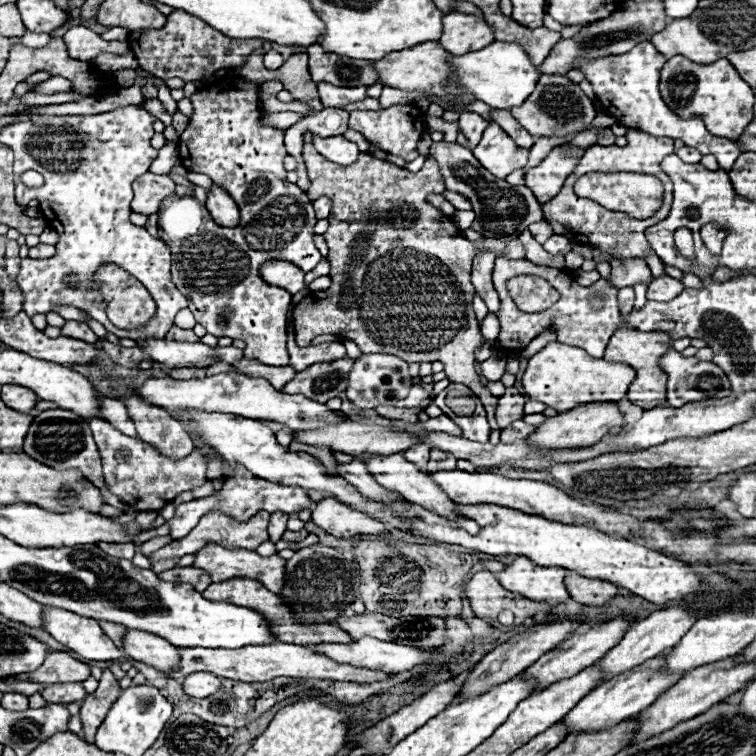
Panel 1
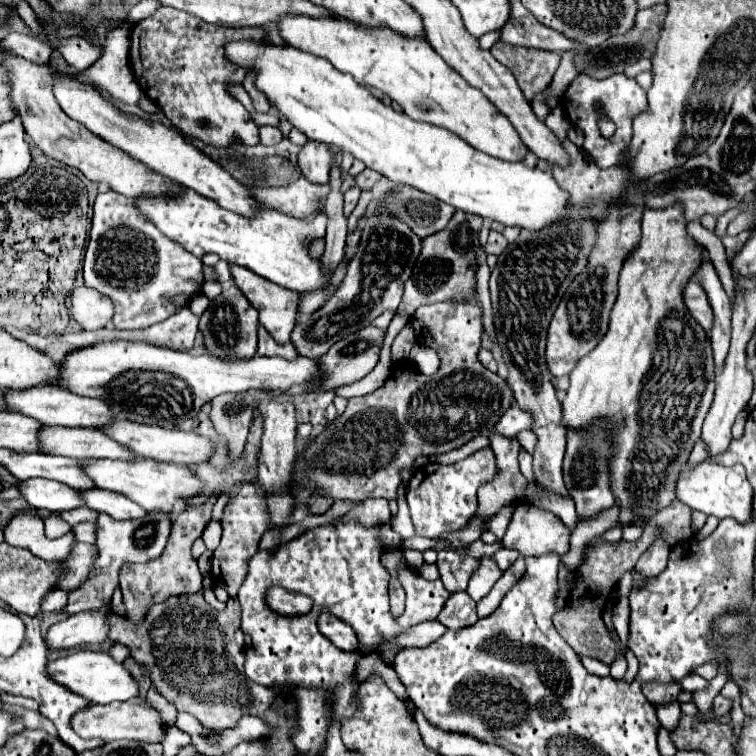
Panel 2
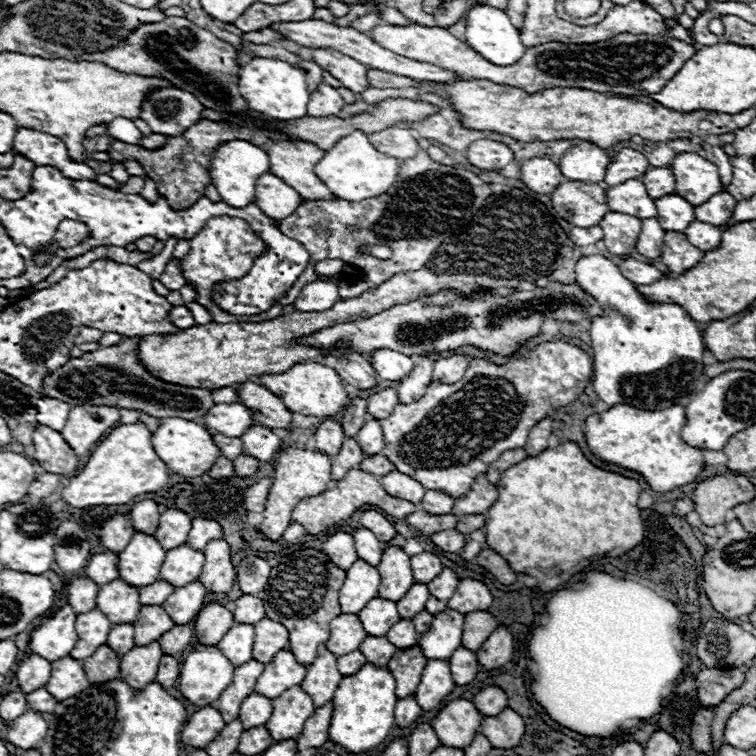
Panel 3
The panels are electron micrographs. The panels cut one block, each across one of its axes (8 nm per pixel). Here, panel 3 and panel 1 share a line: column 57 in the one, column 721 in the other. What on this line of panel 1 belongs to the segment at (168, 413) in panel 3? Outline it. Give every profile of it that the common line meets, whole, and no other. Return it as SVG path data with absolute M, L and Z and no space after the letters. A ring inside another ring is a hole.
M670 348L660 358L658 366L668 374L668 404L674 408L684 406L688 402L696 402L696 400L730 396L730 382L728 382L726 374L712 362L702 362L696 358L684 358L680 352Z

